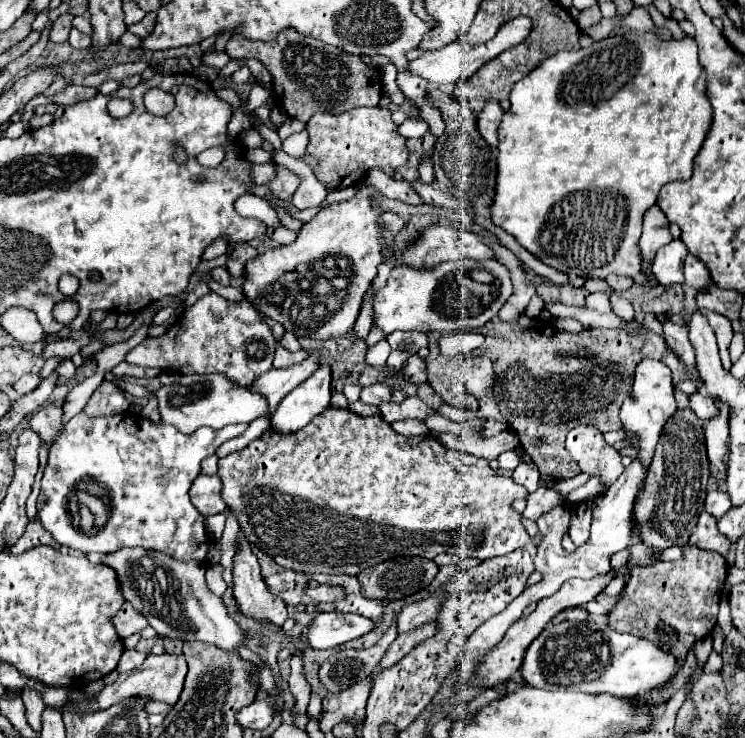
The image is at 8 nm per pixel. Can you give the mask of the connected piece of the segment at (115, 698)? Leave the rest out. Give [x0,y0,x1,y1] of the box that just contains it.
[68,654,188,712]

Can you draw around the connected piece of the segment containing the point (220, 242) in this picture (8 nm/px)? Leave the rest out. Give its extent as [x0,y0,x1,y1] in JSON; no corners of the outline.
[203,238,228,261]

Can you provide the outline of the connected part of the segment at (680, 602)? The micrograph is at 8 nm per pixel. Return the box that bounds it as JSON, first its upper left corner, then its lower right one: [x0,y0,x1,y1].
[608,546,728,656]

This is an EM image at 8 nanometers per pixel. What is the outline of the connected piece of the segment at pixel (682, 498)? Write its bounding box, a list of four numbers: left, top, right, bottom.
[632,408,710,548]

